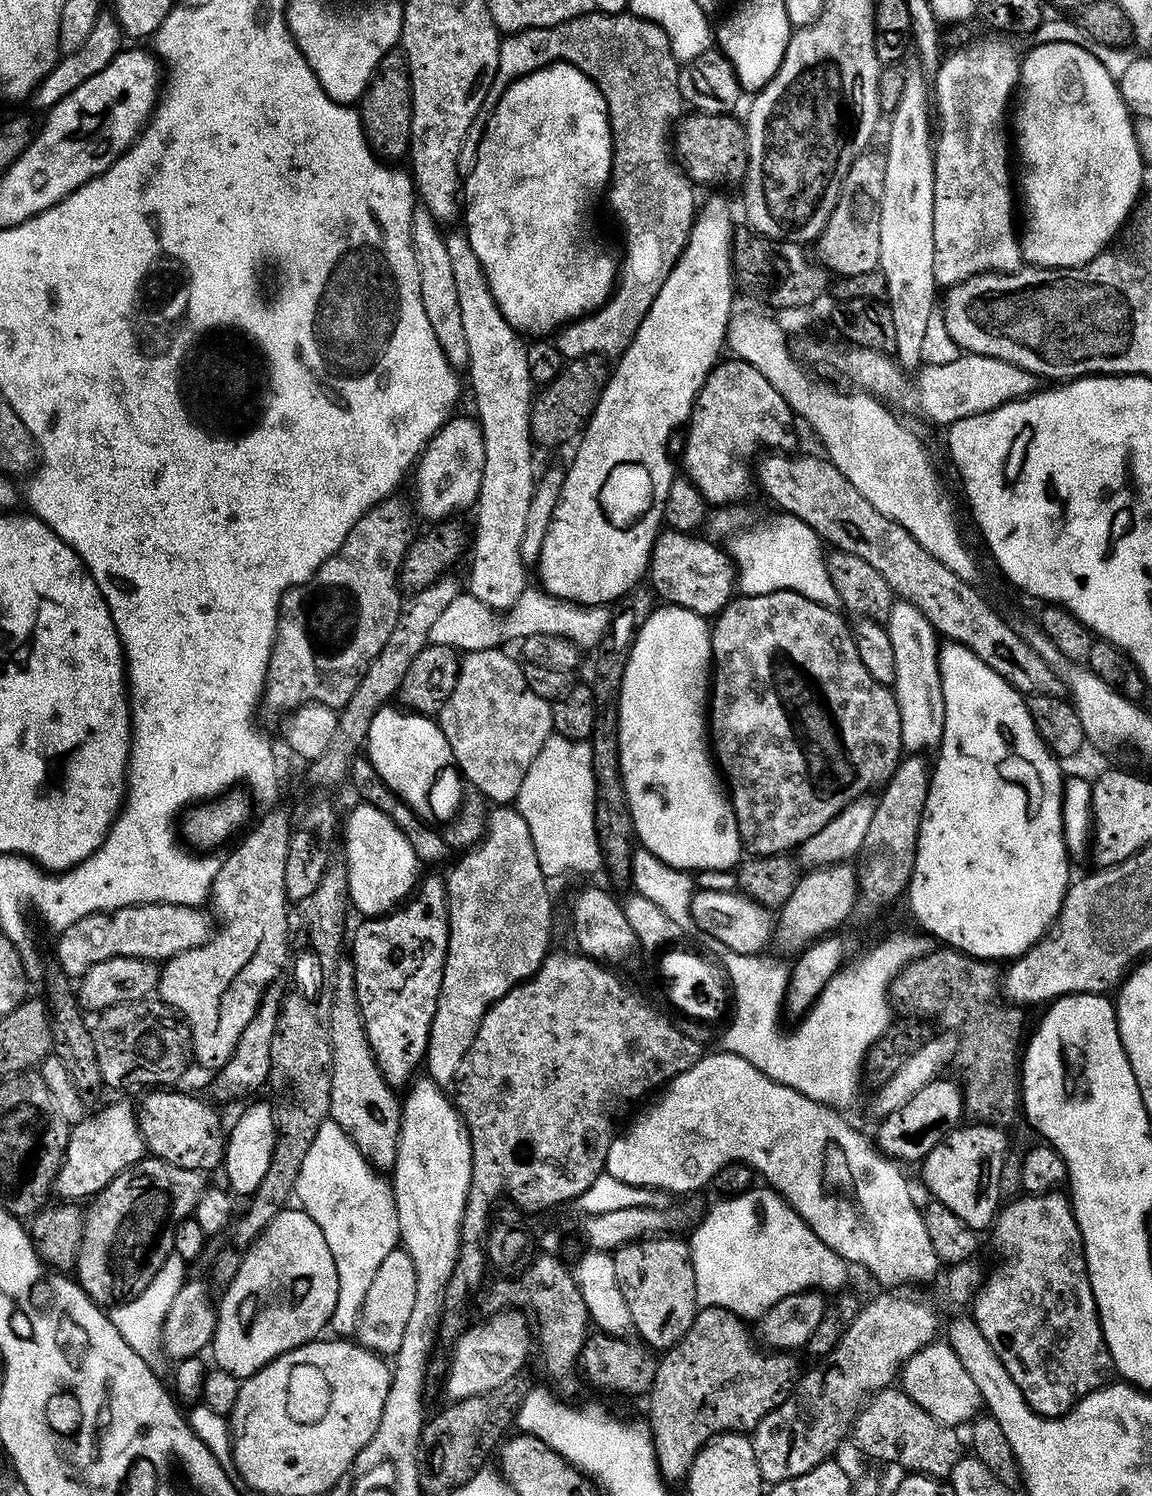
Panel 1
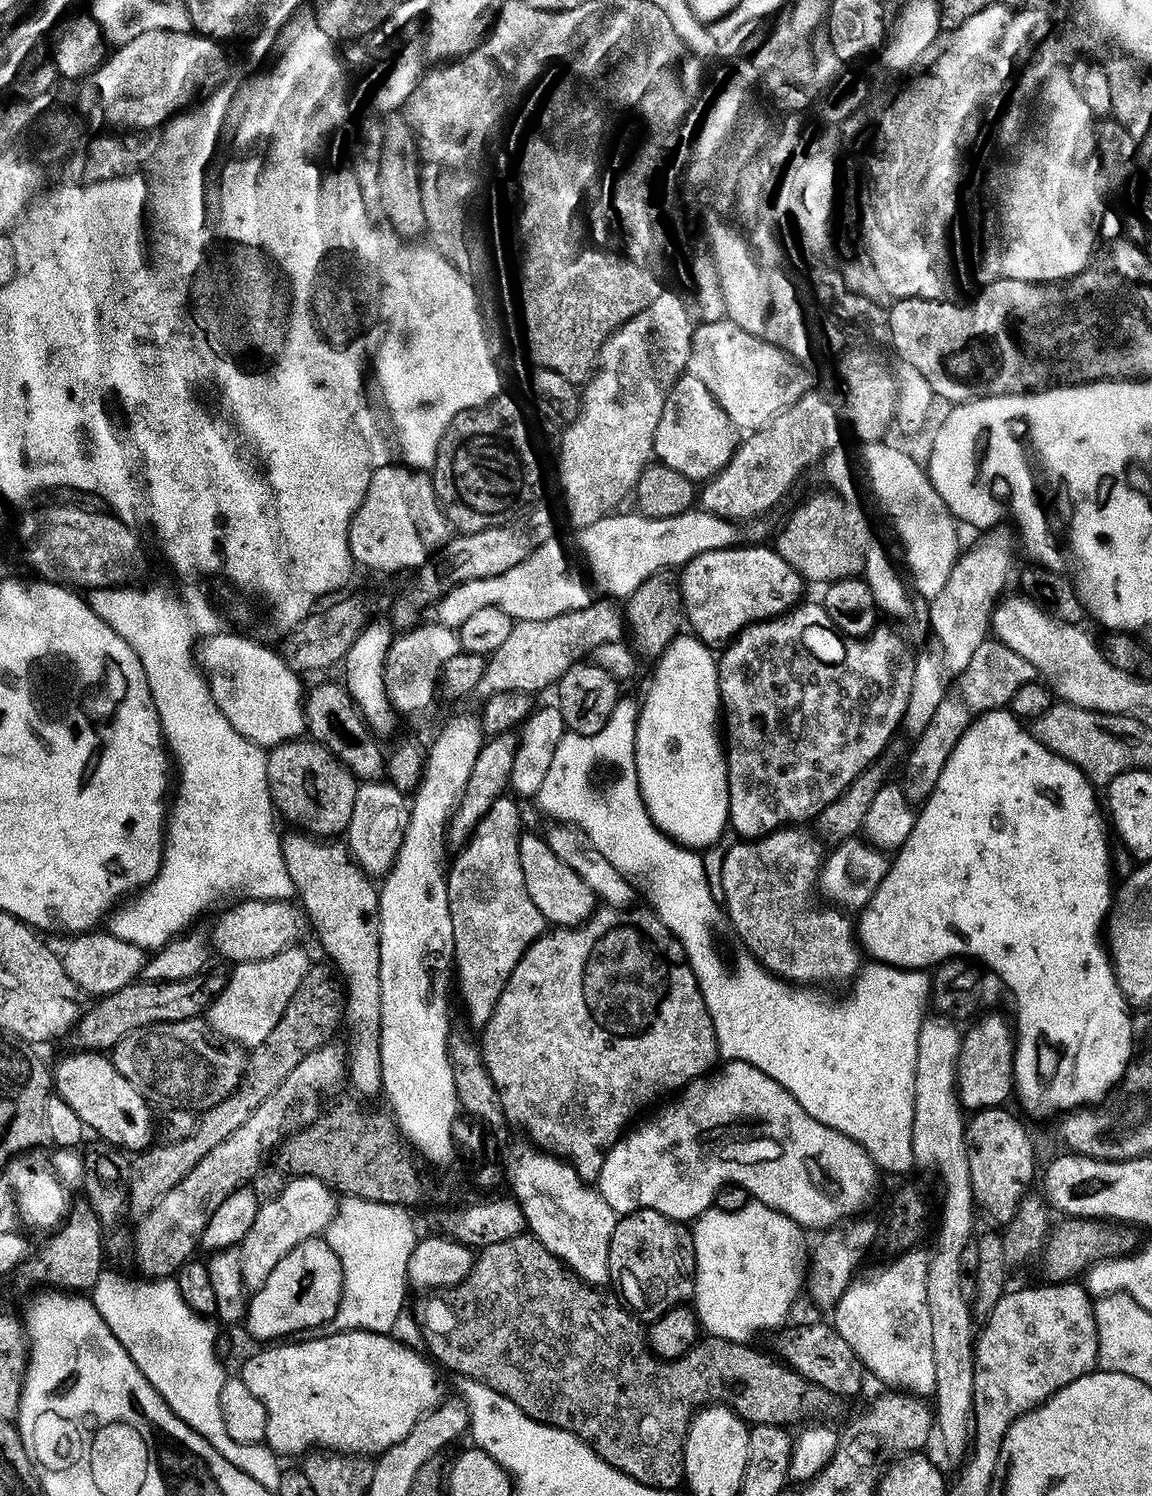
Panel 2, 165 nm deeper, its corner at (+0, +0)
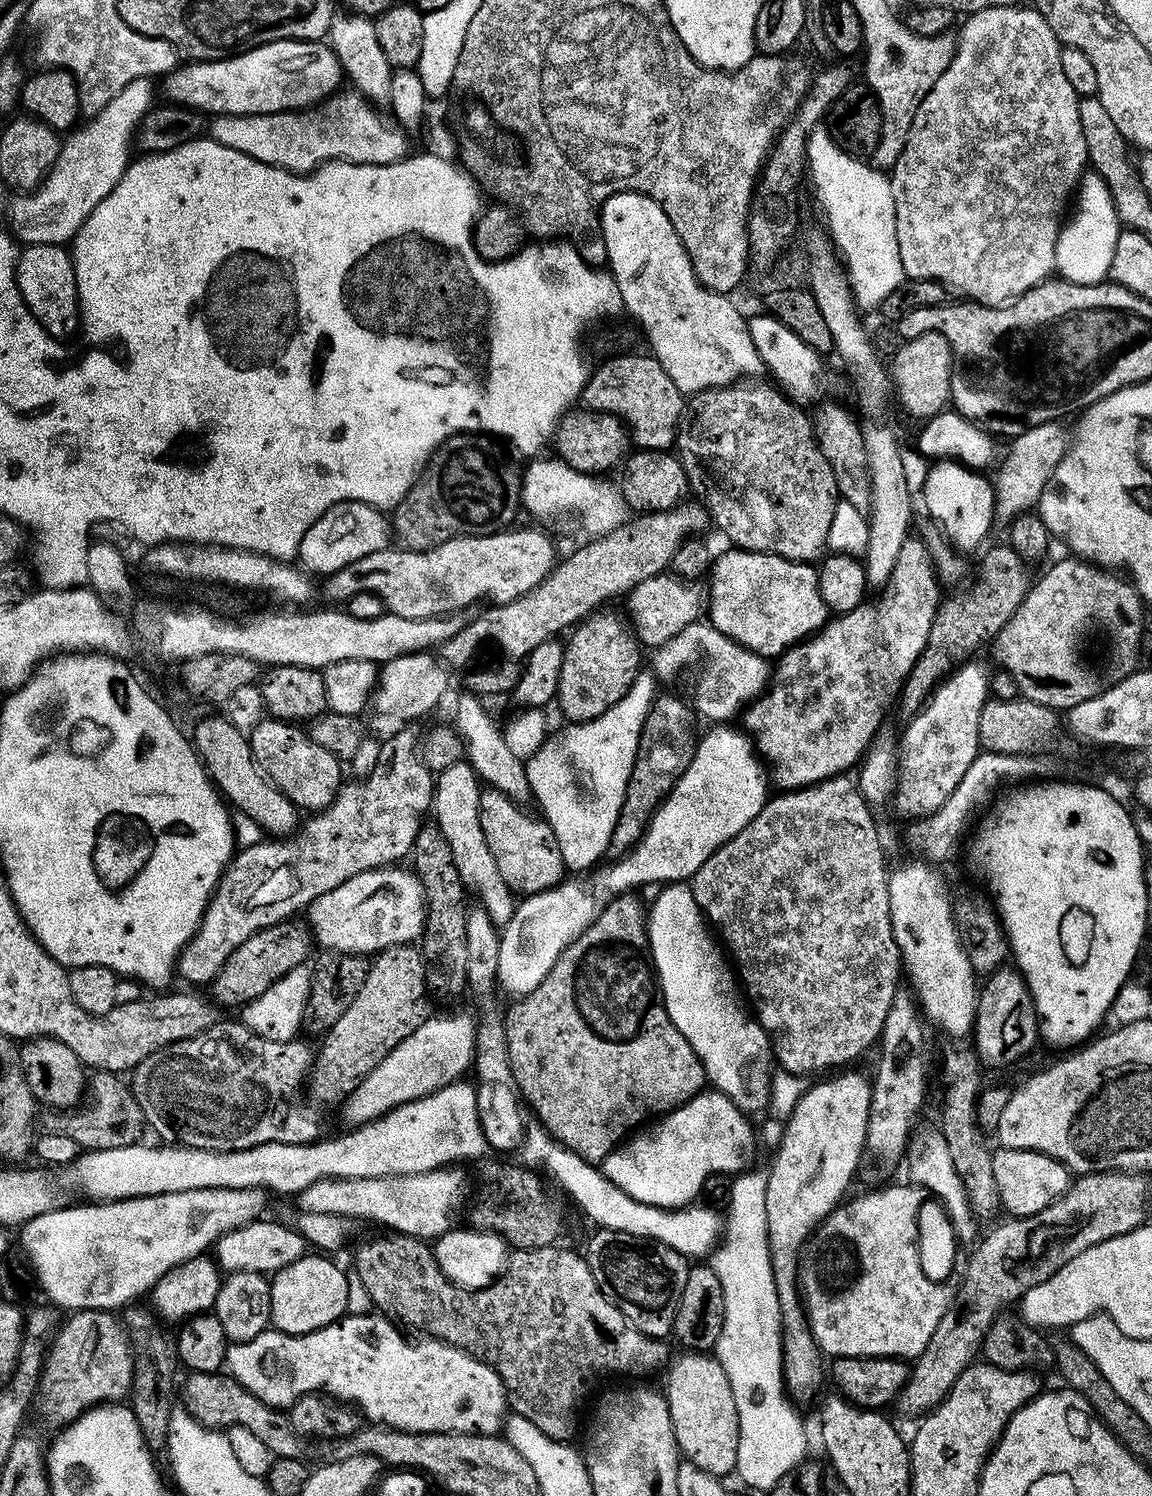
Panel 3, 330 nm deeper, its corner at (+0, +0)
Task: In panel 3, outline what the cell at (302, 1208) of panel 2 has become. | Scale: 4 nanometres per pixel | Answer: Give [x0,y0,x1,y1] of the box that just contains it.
[297,1168,464,1240]

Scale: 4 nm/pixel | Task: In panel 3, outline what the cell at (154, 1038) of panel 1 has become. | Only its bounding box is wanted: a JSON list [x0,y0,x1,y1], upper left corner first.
[130,1022,322,1152]

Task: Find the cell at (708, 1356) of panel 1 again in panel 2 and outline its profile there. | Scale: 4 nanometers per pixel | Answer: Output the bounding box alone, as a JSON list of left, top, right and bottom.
[780,1323,864,1397]

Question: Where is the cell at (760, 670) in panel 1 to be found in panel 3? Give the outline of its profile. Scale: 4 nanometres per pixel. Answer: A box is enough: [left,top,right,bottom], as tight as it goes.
[742,534,942,790]

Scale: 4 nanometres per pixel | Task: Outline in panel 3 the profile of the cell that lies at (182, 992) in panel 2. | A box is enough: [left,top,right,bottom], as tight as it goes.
[210,922,314,1009]

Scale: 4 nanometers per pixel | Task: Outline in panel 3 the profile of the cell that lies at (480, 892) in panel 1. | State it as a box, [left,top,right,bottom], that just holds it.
[434,762,517,926]

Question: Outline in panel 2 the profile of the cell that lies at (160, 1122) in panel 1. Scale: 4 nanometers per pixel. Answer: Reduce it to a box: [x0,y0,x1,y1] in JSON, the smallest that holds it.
[51,1050,154,1154]

